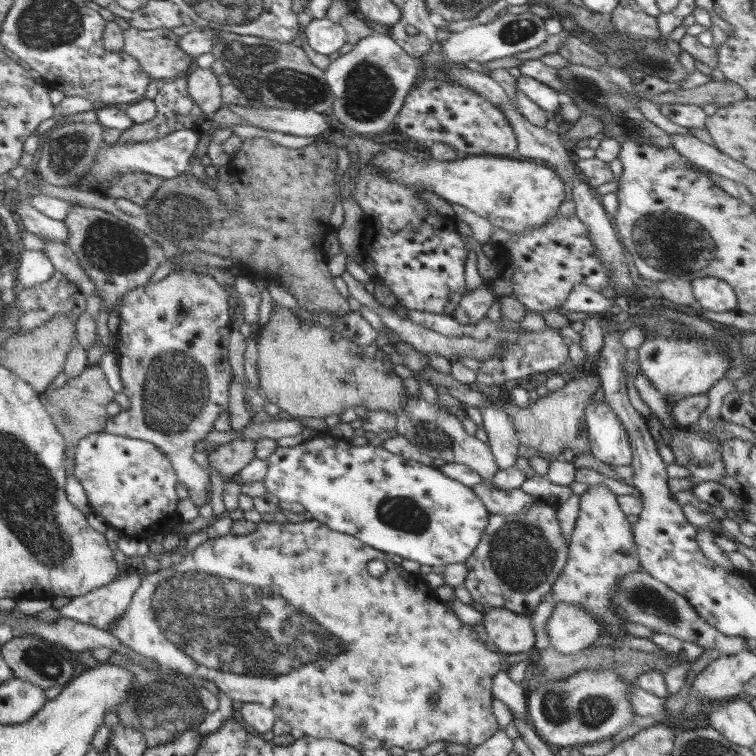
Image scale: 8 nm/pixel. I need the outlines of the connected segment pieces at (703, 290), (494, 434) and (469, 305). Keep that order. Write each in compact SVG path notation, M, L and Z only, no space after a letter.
M714 277L694 278L691 289L698 307L712 312L738 310L737 296L728 282Z
M494 406L480 408L480 413L482 413L482 425L487 432L487 444L494 454L494 460L498 462L498 471L508 470L516 464L518 446L521 443L512 422L508 420L510 416Z
M485 280L481 288L467 290L452 313L452 318L458 321L462 328L467 325L475 325L485 318L486 312L490 310L496 298L493 296L493 290L488 286L488 281Z

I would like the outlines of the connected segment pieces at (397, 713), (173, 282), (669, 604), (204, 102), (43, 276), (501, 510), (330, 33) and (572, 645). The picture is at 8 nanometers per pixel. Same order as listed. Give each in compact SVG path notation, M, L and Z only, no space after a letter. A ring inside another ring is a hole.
M311 518L297 524L261 521L258 529L250 534L233 536L232 533L228 533L226 535L200 544L192 553L186 554L185 558L178 559L169 569L162 568L160 572L146 573L125 615L116 618L106 630L112 632L122 642L122 646L144 655L144 658L151 659L161 667L178 671L197 681L210 680L232 700L242 703L260 703L272 709L276 719L283 720L294 730L302 730L306 736L343 742L359 751L380 747L388 749L392 746L400 746L404 750L419 749L421 751L428 744L438 740L457 742L472 749L494 735L498 723L491 706L494 699L492 677L503 668L501 656L496 650L486 648L480 642L480 636L474 628L462 624L451 608L452 605L440 602L435 595L435 589L428 587L420 575L404 570L390 560L388 554L372 549L349 534L330 530ZM372 560L386 563L387 571L380 578L370 575L367 570L367 564Z
M175 270L171 271L166 278L160 280L160 282L150 283L145 286L134 288L134 290L128 290L120 302L120 310L118 316L120 317L120 323L118 324L118 331L116 333L116 346L114 352L117 355L118 366L120 368L120 378L123 392L130 396L130 407L128 409L122 409L122 411L115 416L109 417L106 420L104 431L110 434L117 434L120 436L127 436L128 438L137 438L138 440L145 440L157 446L158 450L162 450L166 454L166 458L169 458L170 464L174 468L178 483L186 487L188 490L188 498L192 500L194 505L199 509L208 500L208 492L211 490L211 481L209 471L202 468L193 459L193 454L196 452L196 442L206 441L206 435L214 428L214 422L216 418L223 411L228 411L229 406L229 387L231 384L231 378L235 374L232 370L232 366L229 362L227 341L230 338L230 332L232 331L232 308L230 307L230 297L225 292L224 288L219 285L218 282L210 274L197 274L190 270Z
M634 572L624 576L618 582L618 592L612 601L615 610L623 616L623 620L644 625L656 633L666 633L682 640L695 642L705 649L715 648L721 655L735 655L740 651L751 650L744 638L730 638L716 631L698 617L693 606L681 594L644 572Z
M194 66L186 75L188 96L200 106L204 114L211 116L223 106L221 88L210 69Z
M24 250L21 253L16 278L22 288L37 288L47 282L55 271L46 254L39 250Z
M481 483L471 489L480 498L489 515L500 514L513 516L518 512L525 512L528 506L536 502L521 489L510 491L497 490Z
M325 16L316 17L305 30L308 46L318 54L326 56L340 51L346 43L346 34L340 24Z
M562 604L554 605L545 625L550 646L560 654L576 654L595 644L603 627L584 610Z

